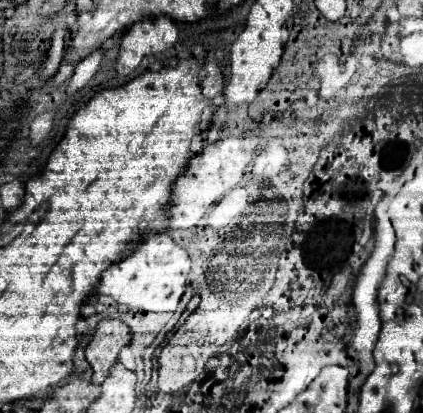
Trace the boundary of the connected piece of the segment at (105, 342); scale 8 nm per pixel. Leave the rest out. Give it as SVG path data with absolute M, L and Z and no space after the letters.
M102 321L86 347L86 359L94 371L92 383L102 385L112 365L118 361L122 347L132 339L132 331L122 321Z

